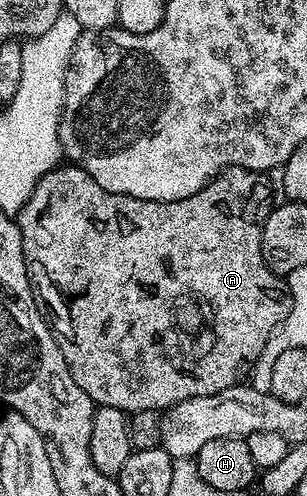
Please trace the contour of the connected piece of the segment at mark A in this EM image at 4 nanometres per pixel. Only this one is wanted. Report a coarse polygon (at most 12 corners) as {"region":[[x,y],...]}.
{"region":[[60,164],[17,215],[96,407],[238,386],[291,307],[271,194]]}

